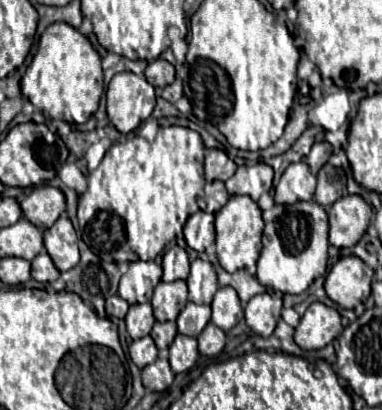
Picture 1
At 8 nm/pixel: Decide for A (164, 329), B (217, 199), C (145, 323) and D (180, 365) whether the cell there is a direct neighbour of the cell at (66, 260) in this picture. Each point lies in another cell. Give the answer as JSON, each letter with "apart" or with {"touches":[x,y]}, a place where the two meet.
{"A":"apart","B":"apart","C":"apart","D":"apart"}

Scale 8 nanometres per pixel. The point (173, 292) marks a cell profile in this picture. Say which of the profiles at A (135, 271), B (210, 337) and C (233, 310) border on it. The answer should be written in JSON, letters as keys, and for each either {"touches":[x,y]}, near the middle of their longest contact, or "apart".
{"A":{"touches":[154,290]},"B":"apart","C":"apart"}

